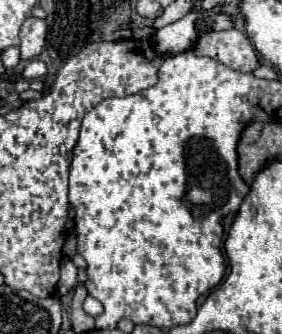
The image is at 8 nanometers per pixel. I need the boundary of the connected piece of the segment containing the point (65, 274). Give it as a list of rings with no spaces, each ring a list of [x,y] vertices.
[[[62,261],[62,265],[60,265],[60,281],[58,281],[56,293],[58,295],[66,295],[70,289],[74,289],[76,277],[78,277],[76,265],[72,261]]]

